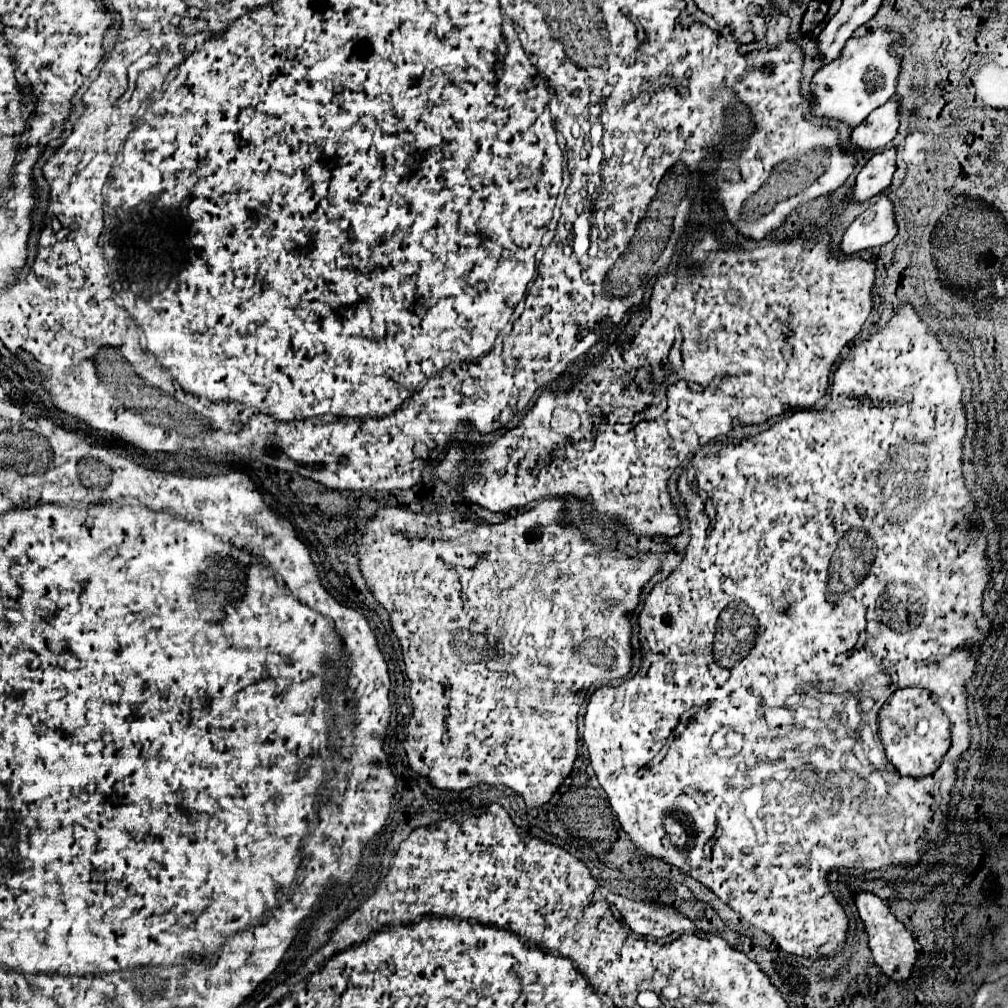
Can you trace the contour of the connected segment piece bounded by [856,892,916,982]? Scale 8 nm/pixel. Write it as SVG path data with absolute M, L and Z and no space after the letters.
M860 892L856 896L856 906L858 906L860 918L864 920L868 938L870 938L870 950L872 950L874 964L880 966L884 970L884 974L894 982L908 980L912 976L912 970L916 964L916 946L914 946L912 934L904 928L902 922L896 920L896 916L890 912L890 908L874 894Z

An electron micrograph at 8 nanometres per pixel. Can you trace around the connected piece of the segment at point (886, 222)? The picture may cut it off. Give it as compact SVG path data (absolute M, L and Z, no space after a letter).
M890 190L880 194L880 200L870 204L846 230L842 240L842 252L854 254L866 248L882 246L890 242L898 232L896 214L890 200Z

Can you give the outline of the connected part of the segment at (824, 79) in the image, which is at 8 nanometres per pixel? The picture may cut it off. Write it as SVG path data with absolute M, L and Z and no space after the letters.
M876 28L860 38L850 38L842 48L838 60L824 64L812 78L812 112L820 118L834 118L848 126L858 126L864 118L888 102L896 94L896 82L900 76L902 54L894 46L904 44L904 34L888 28Z

